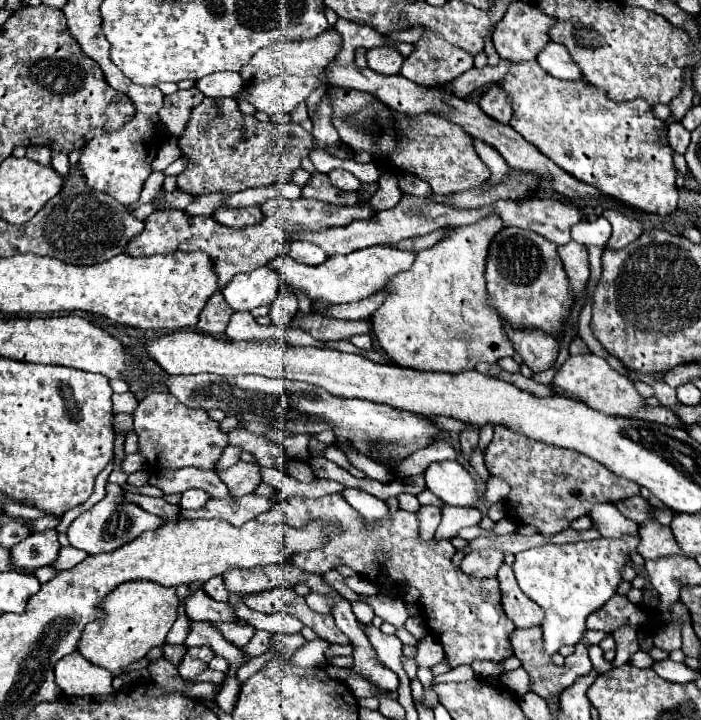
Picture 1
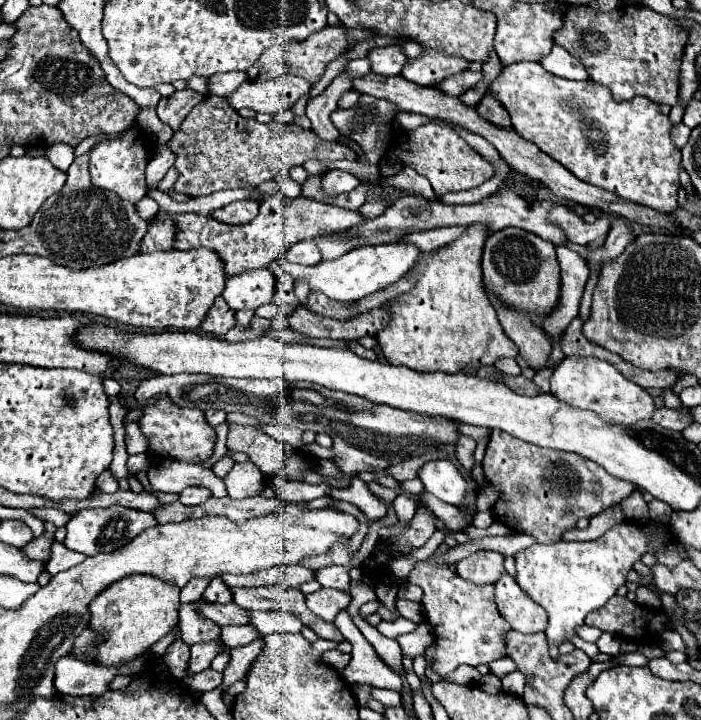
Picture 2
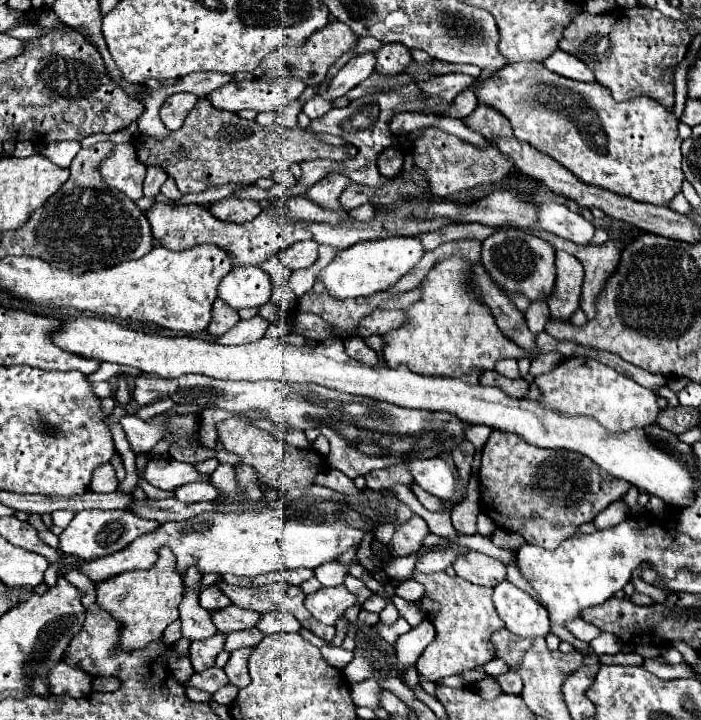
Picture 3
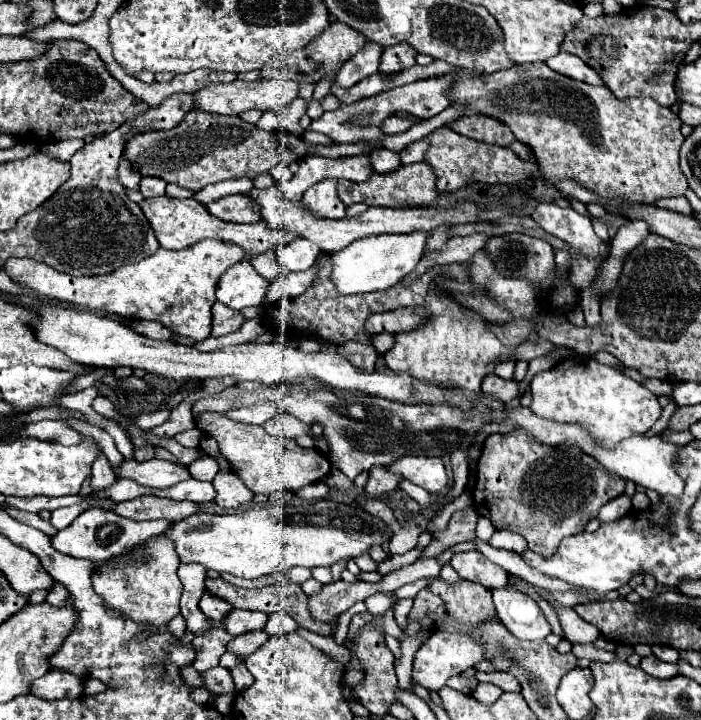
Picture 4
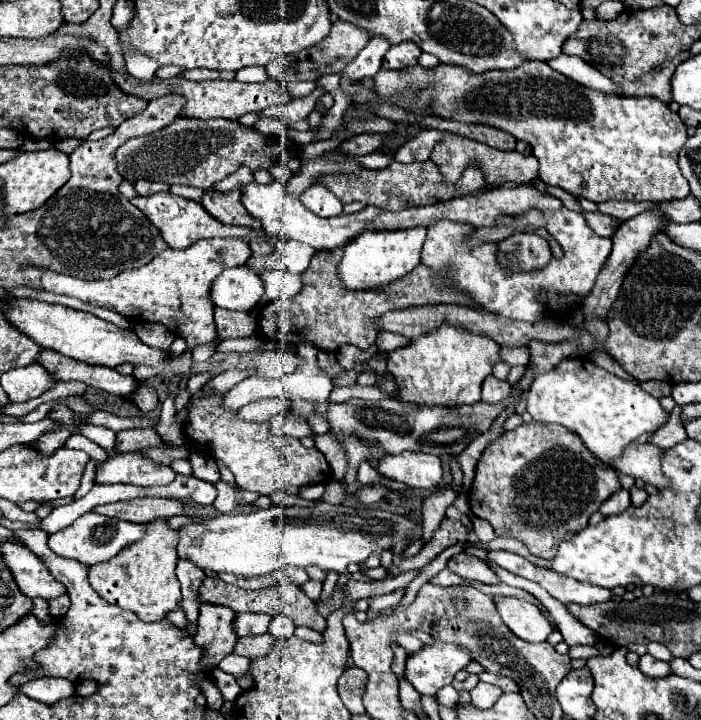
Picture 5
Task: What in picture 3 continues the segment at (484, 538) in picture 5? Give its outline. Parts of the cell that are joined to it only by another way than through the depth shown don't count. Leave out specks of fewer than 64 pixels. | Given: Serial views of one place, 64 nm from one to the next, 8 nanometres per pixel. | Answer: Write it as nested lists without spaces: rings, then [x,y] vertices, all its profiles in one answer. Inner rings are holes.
[[[480,512],[480,514],[478,514],[478,534],[482,534],[482,536],[492,536],[494,530],[496,530],[496,524],[494,524],[484,512]]]

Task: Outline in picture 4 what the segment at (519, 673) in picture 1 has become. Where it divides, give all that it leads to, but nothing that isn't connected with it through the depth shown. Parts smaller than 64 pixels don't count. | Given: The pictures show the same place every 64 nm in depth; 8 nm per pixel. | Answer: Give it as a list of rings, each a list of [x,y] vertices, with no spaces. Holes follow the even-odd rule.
[[[476,672],[474,674],[480,682],[494,682],[496,686],[500,686],[504,692],[520,692],[520,682],[516,678],[512,678],[508,672]]]

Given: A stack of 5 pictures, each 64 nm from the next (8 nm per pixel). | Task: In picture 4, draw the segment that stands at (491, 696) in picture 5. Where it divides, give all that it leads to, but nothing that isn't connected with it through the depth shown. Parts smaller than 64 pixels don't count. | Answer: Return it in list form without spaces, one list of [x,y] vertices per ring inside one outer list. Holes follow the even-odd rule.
[[[480,682],[476,686],[476,690],[472,692],[472,696],[484,704],[492,704],[494,700],[498,700],[502,694],[502,690],[496,686],[496,684],[486,684],[486,682]]]

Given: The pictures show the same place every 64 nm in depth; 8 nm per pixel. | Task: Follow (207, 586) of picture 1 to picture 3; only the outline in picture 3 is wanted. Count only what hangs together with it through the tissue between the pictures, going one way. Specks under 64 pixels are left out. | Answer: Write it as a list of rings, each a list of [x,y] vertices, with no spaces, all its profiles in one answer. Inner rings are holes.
[[[218,584],[208,586],[202,594],[200,594],[200,606],[206,610],[216,610],[216,608],[226,608],[232,602],[228,600],[228,596],[224,596],[224,592],[220,592]]]

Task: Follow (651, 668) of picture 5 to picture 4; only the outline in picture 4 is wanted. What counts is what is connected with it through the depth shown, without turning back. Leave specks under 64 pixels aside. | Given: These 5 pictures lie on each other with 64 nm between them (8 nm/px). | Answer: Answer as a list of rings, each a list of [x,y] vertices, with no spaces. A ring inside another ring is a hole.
[[[648,656],[648,658],[642,658],[642,670],[656,676],[656,678],[674,678],[678,676],[678,666],[676,664],[668,664],[668,662],[662,662],[658,660],[656,656]]]

